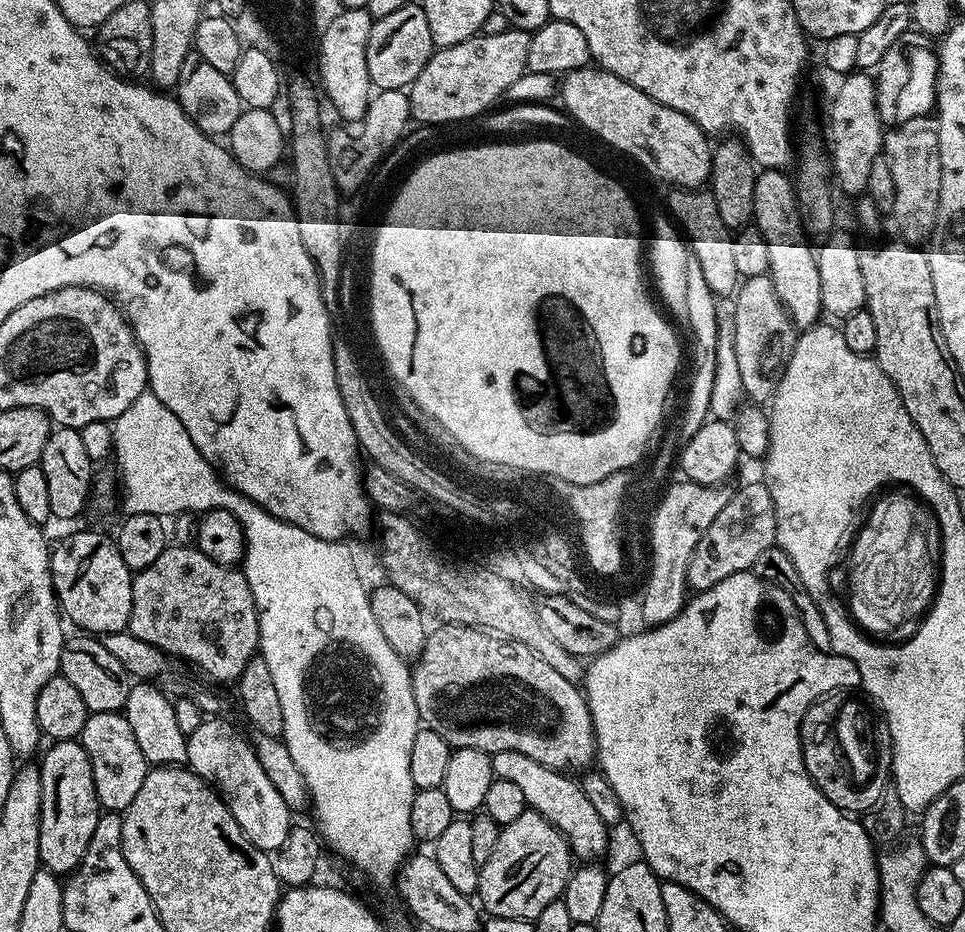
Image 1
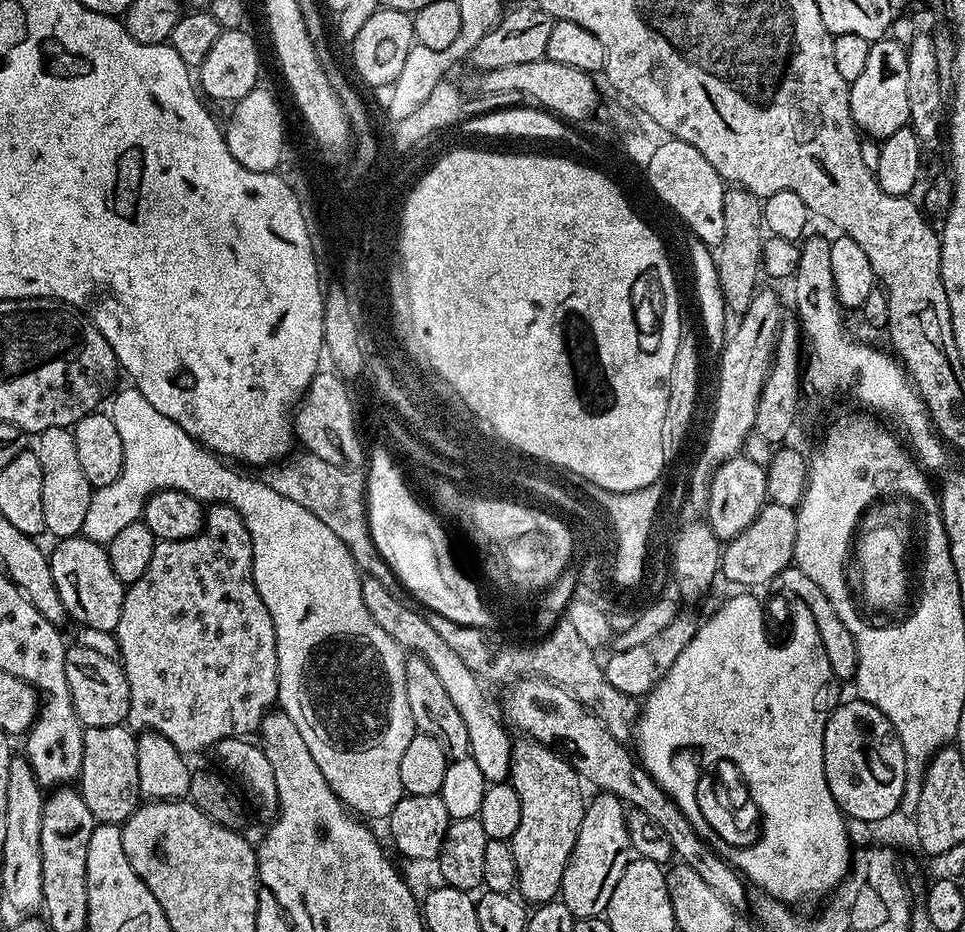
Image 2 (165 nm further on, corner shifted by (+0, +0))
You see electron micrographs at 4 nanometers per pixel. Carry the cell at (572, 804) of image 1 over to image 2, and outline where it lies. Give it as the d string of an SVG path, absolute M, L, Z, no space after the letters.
M364 576L360 589L362 602L366 602L366 610L370 610L370 618L374 618L374 622L378 622L378 626L382 626L382 630L386 630L386 634L390 634L390 638L394 638L394 642L398 642L401 648L414 650L415 655L426 658L426 662L434 666L438 678L442 678L442 686L446 686L450 702L458 706L462 722L466 722L468 750L478 770L482 770L485 780L489 784L505 783L512 771L514 740L513 737L508 737L509 729L488 709L488 700L484 697L485 685L470 670L470 666L463 664L462 658L458 658L458 654L454 654L454 650L446 646L445 640L434 631L434 626L430 626L427 615L421 611L418 611L421 614L415 612L410 605L403 604L397 593L386 590L386 586L382 586L382 582L378 582L378 578L373 576Z

